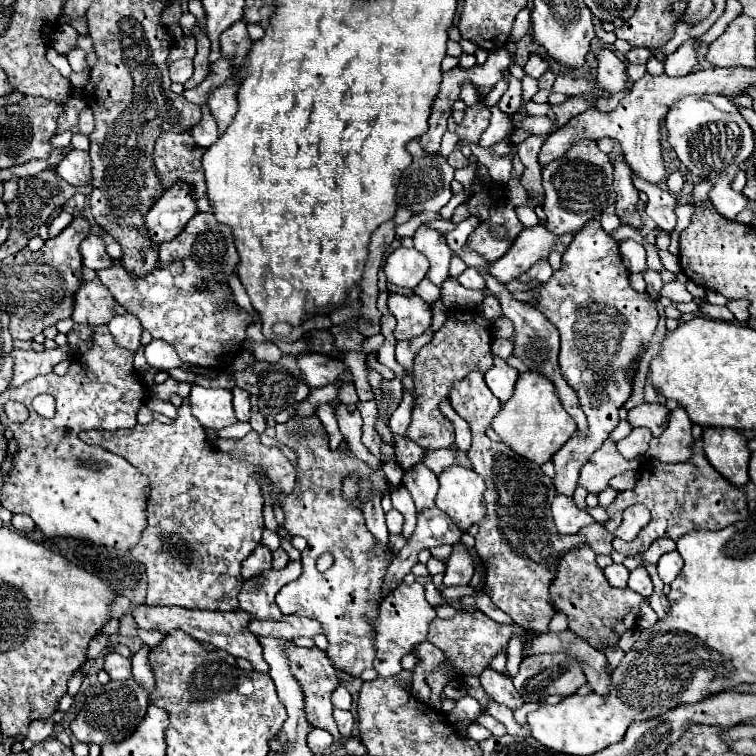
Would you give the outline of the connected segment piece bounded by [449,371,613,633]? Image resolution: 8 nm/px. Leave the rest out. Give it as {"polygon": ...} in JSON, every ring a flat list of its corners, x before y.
{"polygon":[[473,371,463,381,455,383,449,401,457,415,461,415,471,427,472,444,467,455,473,461,473,471,477,471,487,483,487,515,479,523,479,533,475,537,475,549,485,567,483,591,519,627,543,633,555,615,555,609,547,601,547,593,551,579,555,577,559,557,581,543,589,543,595,553,609,555,613,553,613,535,609,535,601,523,587,525,577,535,557,535,551,517,551,501,555,495,551,479,537,463,513,453,505,443,491,441,485,434,491,419,501,409,501,401,489,391,489,387,485,387,481,373]]}

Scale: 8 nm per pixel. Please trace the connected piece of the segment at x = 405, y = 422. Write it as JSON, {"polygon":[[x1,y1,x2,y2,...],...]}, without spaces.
{"polygon":[[403,391,403,401,401,405,391,413,389,417,389,427,397,433,397,435,405,435,407,433,407,427,411,423,411,411,413,411,413,397]]}

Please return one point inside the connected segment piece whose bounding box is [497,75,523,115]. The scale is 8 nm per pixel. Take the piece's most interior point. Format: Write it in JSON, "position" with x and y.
{"position":[511,101]}

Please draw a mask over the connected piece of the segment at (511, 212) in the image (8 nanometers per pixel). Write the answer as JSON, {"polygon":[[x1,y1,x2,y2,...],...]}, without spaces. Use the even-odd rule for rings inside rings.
{"polygon":[[513,203,507,207,491,207,489,221,481,223,475,233,469,237,469,247,481,253,489,261,501,259,505,251,513,245,513,239,523,231]]}

